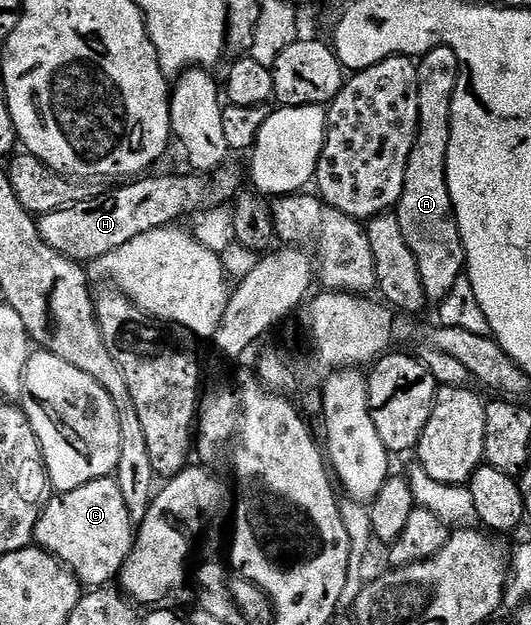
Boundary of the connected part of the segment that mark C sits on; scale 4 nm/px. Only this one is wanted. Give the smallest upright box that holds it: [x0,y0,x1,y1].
[33,475,134,587]

